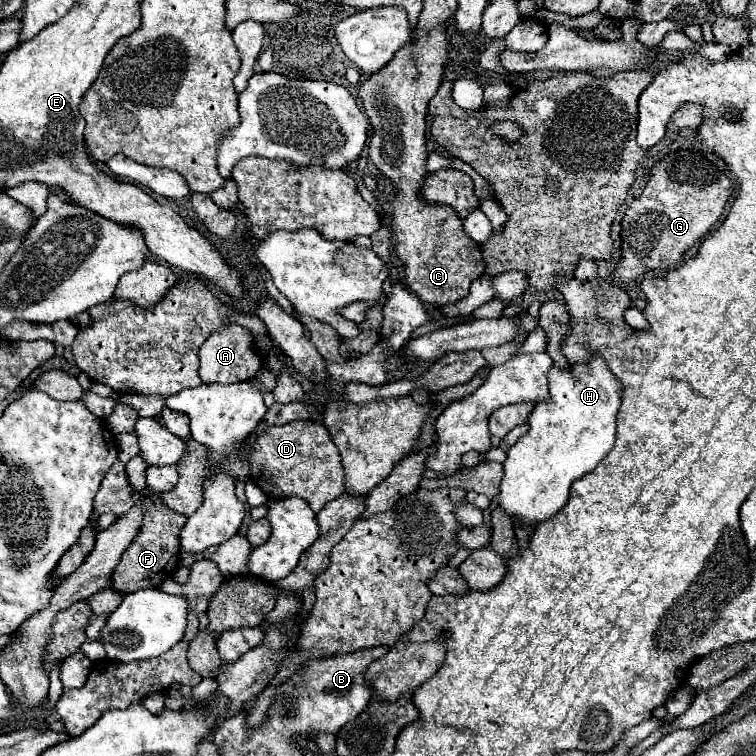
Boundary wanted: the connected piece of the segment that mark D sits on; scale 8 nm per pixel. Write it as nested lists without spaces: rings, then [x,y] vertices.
[[[297,420],[283,426],[271,426],[257,436],[251,452],[251,480],[267,494],[267,498],[299,496],[307,500],[313,512],[343,492],[343,466],[337,446],[319,420]]]

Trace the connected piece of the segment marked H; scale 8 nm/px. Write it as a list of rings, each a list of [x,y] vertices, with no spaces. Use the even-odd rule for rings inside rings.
[[[591,356],[587,364],[569,364],[563,370],[553,366],[549,370],[549,394],[551,400],[537,404],[529,414],[529,432],[507,450],[507,460],[503,462],[505,476],[499,484],[499,494],[495,498],[497,506],[513,522],[519,522],[523,526],[535,526],[557,514],[567,504],[571,484],[591,472],[603,460],[603,456],[611,452],[615,444],[615,418],[621,404],[621,384],[609,372],[601,356]]]

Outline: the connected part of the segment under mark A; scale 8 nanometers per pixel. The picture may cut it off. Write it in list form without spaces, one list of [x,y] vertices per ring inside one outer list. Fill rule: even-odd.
[[[229,324],[229,326],[223,326],[221,330],[213,332],[199,348],[199,360],[201,360],[199,378],[205,384],[245,382],[245,380],[251,380],[257,374],[257,370],[261,368],[261,360],[253,352],[253,334],[237,324]]]

